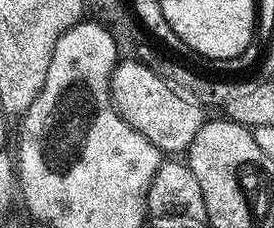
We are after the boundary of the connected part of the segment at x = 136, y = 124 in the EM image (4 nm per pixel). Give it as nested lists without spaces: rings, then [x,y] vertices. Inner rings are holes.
[[[134,56],[123,57],[114,67],[110,77],[110,99],[119,116],[132,128],[136,128],[144,140],[156,144],[156,148],[166,156],[181,155],[178,154],[181,150],[182,153],[189,151],[204,121],[203,107],[197,101],[183,96],[171,83],[156,76],[152,68]]]

